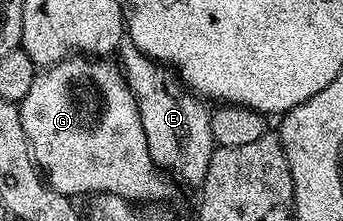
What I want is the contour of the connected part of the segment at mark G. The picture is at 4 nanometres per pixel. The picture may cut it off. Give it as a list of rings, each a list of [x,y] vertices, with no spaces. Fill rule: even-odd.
[[[70,56],[38,73],[35,84],[31,84],[31,92],[27,92],[19,104],[23,132],[29,141],[33,161],[45,181],[60,194],[114,194],[134,204],[164,203],[161,201],[172,192],[174,183],[153,165],[137,97],[124,77],[113,78],[112,68],[101,62],[104,61],[89,56]]]

